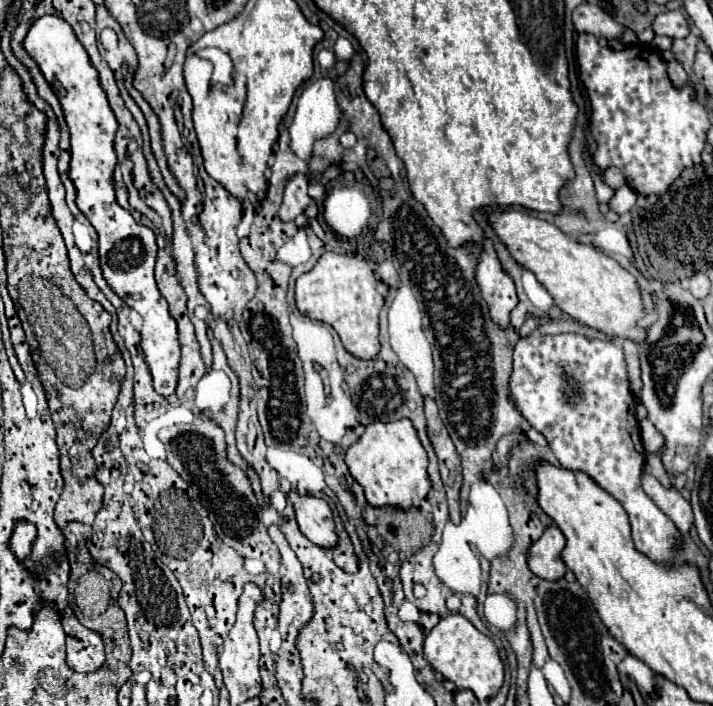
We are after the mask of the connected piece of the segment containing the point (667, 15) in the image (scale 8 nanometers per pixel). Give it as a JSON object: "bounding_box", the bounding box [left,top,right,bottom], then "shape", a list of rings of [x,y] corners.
{"bounding_box":[651,11,689,37],"shape":[[[665,11],[659,13],[653,23],[651,29],[655,31],[655,35],[667,35],[667,37],[687,37],[689,27],[685,17],[681,15],[681,11]]]}

